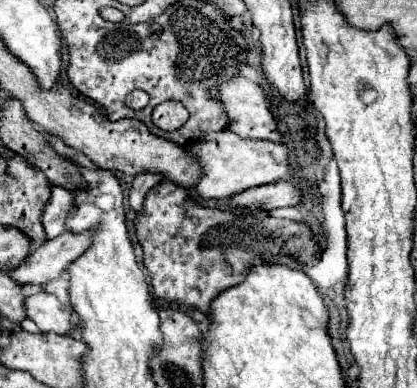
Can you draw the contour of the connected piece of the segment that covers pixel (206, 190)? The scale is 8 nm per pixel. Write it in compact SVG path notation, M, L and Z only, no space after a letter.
M230 130L204 134L194 144L186 146L186 150L196 154L202 166L202 178L194 186L202 198L230 198L232 194L238 194L246 188L288 180L292 174L286 146L268 140L246 140Z

